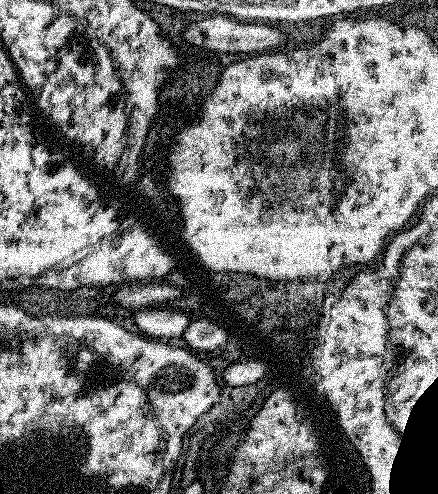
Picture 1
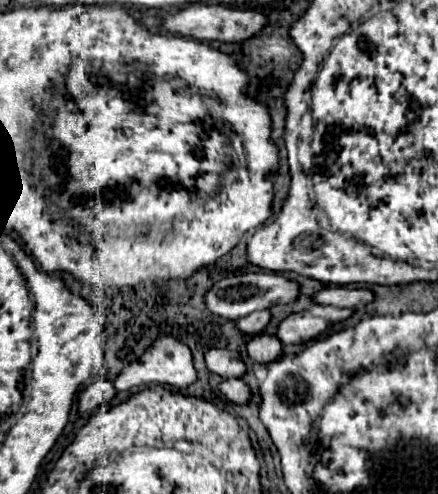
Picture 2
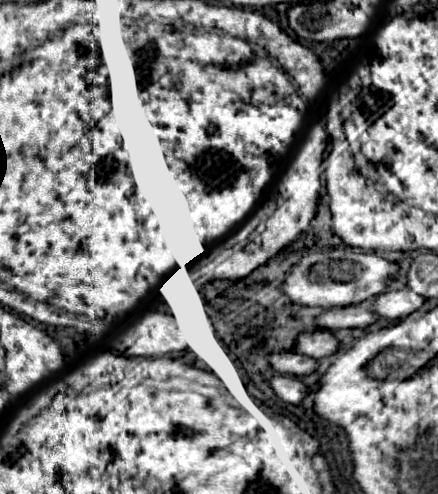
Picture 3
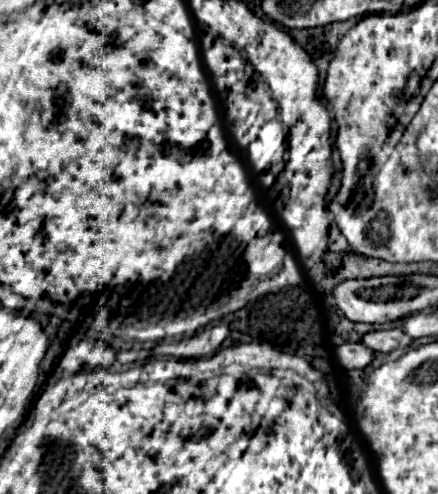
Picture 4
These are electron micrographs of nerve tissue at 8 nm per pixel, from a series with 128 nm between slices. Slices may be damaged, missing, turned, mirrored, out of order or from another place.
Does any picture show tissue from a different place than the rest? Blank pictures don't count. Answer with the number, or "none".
none

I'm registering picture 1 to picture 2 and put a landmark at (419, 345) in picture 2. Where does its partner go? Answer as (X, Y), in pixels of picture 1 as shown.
(36, 346)

